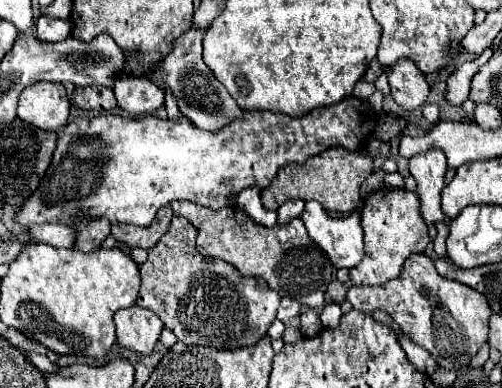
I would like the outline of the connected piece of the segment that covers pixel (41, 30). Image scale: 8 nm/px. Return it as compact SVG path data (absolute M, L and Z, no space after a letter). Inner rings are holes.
M39 17L35 21L35 37L43 43L57 43L67 39L69 35L71 35L69 21L49 19L49 17Z

